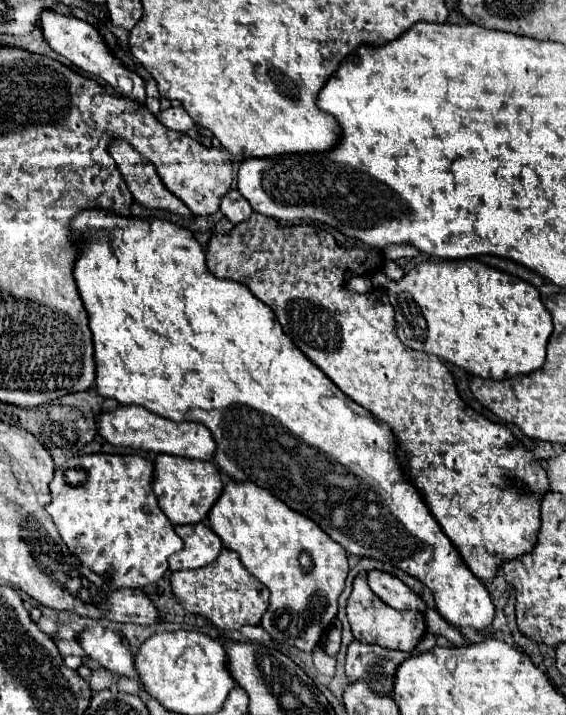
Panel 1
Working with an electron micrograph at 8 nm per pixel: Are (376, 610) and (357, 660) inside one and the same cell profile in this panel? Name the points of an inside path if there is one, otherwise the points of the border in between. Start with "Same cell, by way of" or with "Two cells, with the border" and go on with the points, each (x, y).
Two cells, with the border (355, 640), (362, 643), (380, 645), (380, 647), (387, 647), (388, 649), (412, 652), (427, 632)

